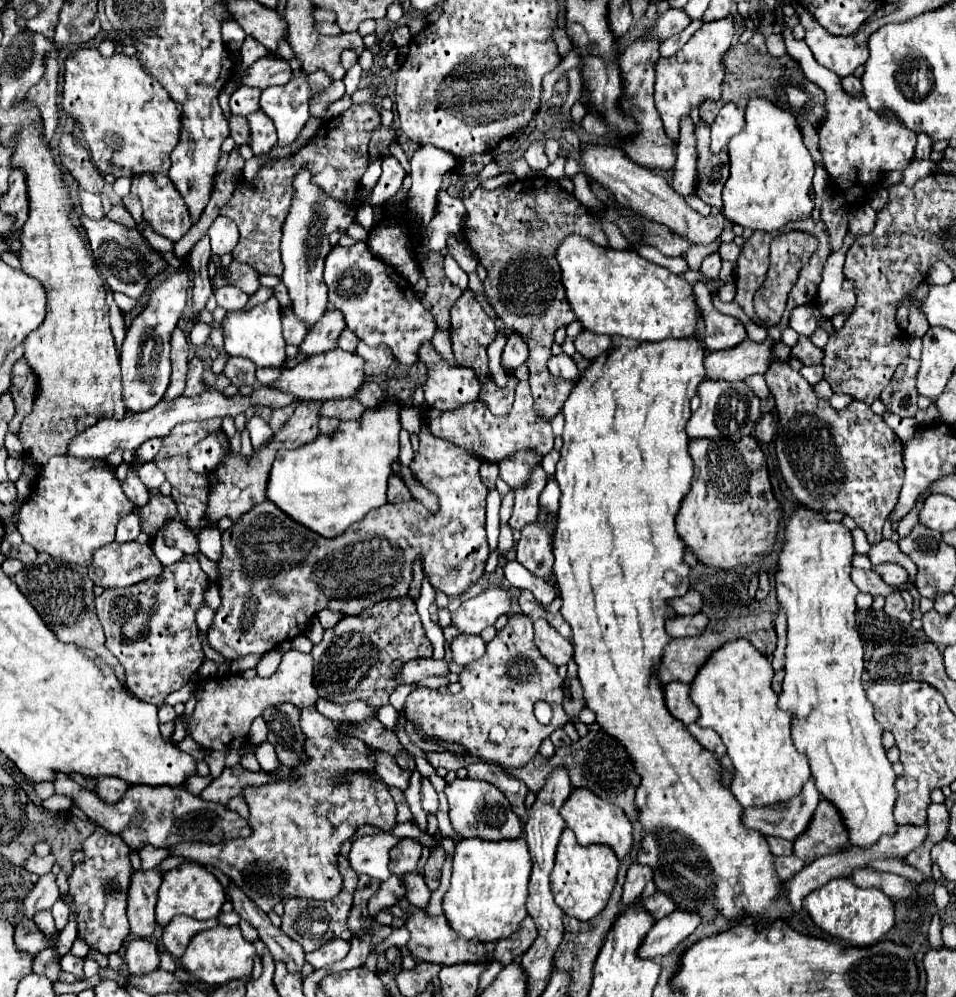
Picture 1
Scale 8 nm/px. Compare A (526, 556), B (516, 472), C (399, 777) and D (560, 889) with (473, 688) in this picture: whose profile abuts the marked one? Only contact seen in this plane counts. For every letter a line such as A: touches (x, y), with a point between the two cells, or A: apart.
A: apart
B: apart
C: apart
D: apart

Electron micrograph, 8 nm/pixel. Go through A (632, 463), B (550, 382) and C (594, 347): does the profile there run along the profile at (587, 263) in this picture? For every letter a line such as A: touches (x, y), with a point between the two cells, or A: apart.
A: touches (651, 341)
B: touches (560, 266)
C: touches (598, 333)

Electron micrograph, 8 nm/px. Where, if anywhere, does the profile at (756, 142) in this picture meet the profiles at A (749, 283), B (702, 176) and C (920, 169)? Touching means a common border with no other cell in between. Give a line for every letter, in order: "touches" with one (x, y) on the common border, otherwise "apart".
A: touches (763, 230)
B: touches (721, 195)
C: apart

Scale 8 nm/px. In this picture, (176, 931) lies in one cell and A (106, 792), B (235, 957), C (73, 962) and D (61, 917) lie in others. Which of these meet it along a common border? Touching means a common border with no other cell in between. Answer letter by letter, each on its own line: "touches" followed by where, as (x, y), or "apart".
A: apart
B: touches (194, 936)
C: apart
D: apart

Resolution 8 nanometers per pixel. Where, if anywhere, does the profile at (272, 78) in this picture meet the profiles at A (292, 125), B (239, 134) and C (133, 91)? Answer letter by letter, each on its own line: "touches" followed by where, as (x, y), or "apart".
A: touches (280, 84)
B: apart
C: apart

